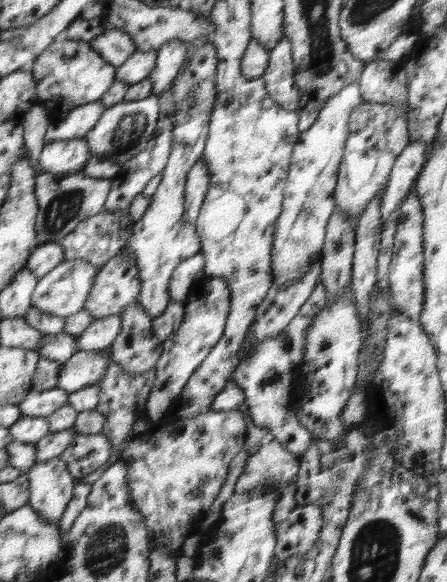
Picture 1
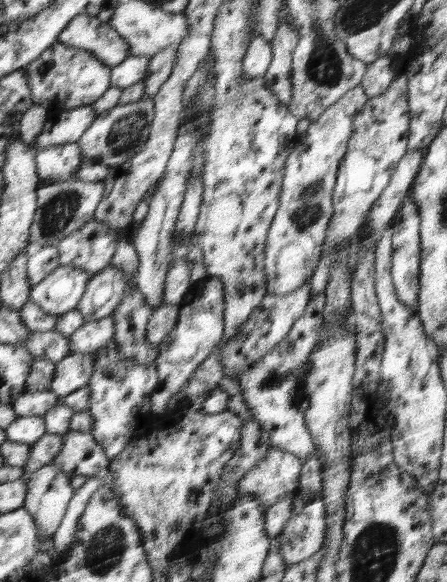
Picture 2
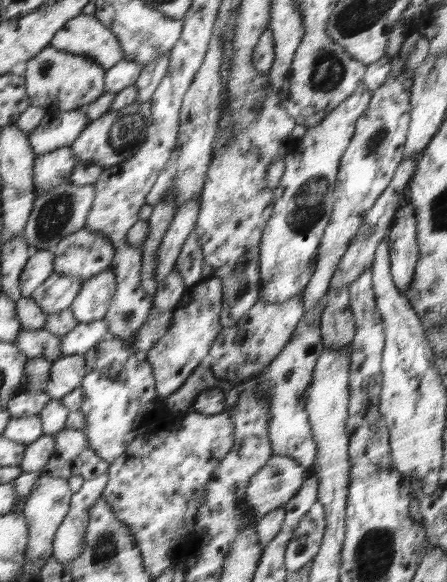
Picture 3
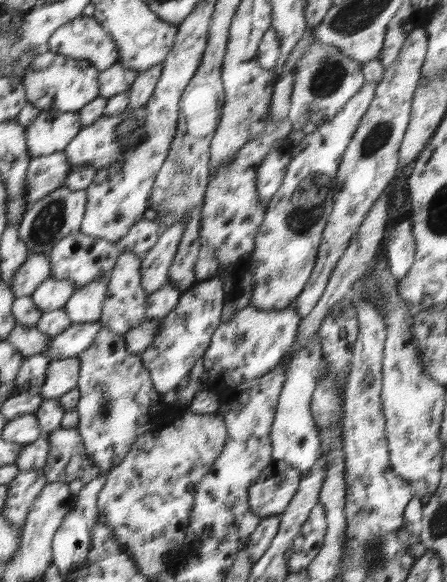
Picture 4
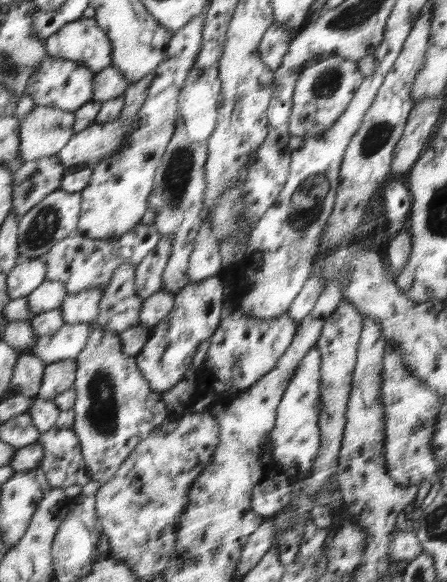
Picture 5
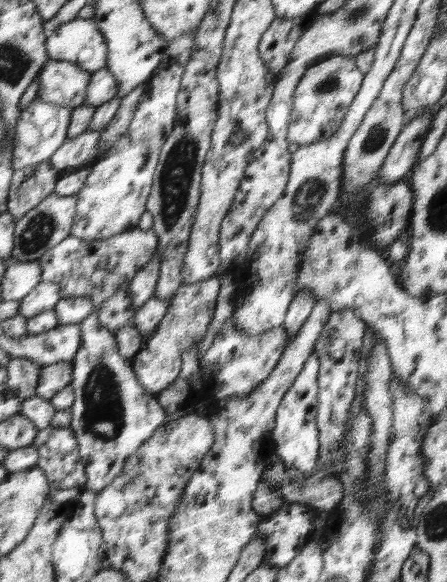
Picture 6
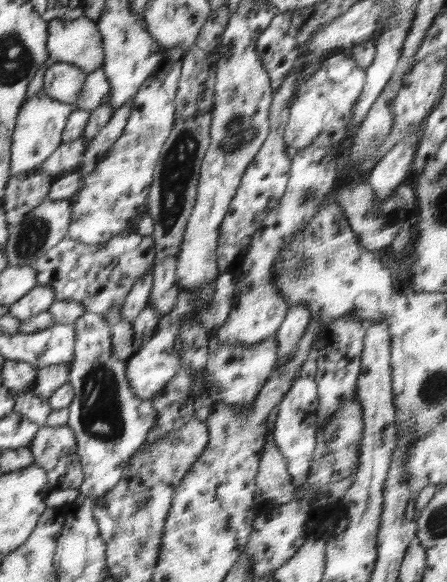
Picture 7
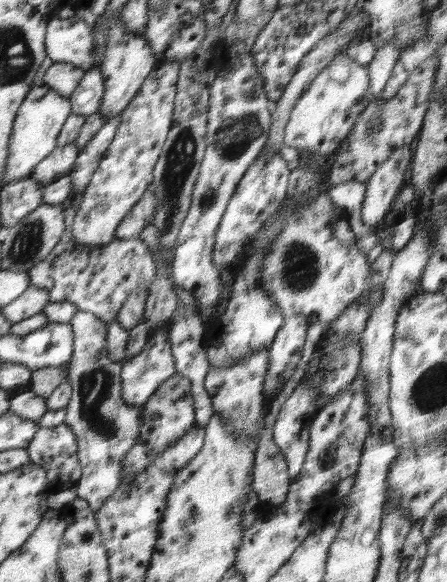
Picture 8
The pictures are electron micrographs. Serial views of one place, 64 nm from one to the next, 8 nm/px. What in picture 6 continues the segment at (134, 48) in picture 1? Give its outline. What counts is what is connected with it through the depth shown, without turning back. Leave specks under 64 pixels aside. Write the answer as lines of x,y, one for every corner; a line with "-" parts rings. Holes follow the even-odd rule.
76,18
49,36
49,53
52,60
68,60
95,73
108,66
109,44
95,18

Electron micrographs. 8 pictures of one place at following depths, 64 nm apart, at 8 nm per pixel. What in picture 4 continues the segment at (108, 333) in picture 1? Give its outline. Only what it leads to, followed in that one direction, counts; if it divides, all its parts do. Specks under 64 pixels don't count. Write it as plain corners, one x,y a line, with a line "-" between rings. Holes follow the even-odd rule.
101,321
93,323
74,323
69,329
56,335
51,340
49,357
53,361
65,358
81,356
83,352
89,350
96,342
101,330
105,327

